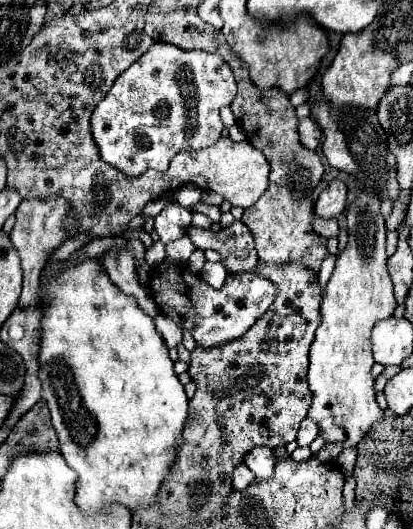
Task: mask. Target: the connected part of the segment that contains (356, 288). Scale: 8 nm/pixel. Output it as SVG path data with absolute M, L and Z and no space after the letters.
M357 189L357 197L347 209L349 241L337 257L335 271L325 285L321 301L321 323L309 353L309 387L313 391L313 405L309 417L319 425L325 443L341 441L343 447L355 447L373 423L383 419L383 411L375 401L373 391L373 355L369 335L375 321L391 317L397 303L387 271L385 253L385 219L379 211L381 199L375 191Z

